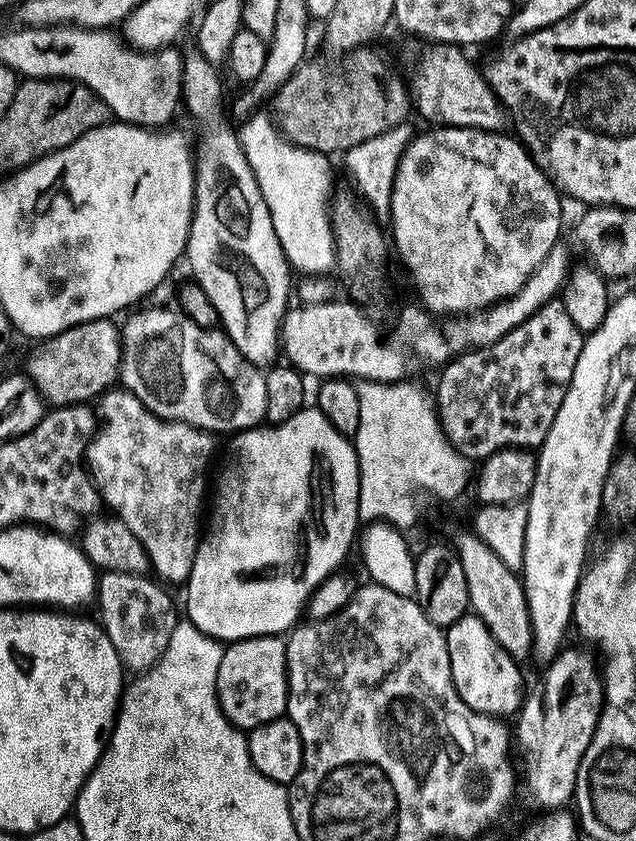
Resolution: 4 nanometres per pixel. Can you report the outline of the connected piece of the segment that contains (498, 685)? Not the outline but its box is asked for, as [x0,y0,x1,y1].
[446,614,525,717]

